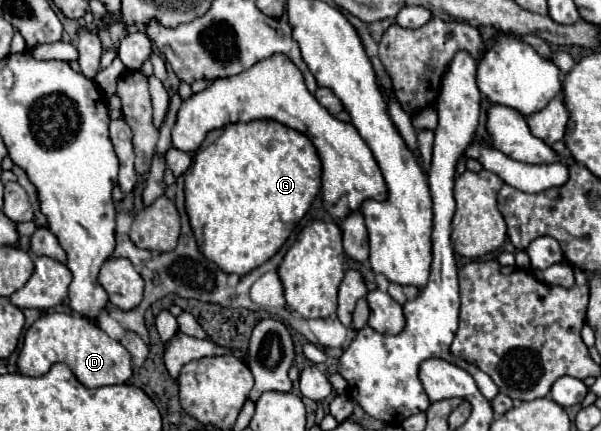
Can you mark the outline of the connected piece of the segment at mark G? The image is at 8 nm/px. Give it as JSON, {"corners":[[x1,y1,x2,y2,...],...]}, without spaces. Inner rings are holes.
{"corners":[[252,120,228,124,212,130,198,152,194,154,190,170,184,174,186,212,200,252,216,262,226,274,244,276,270,260,286,238,292,234,300,218,308,212,322,182,322,162,314,142,276,120]]}

